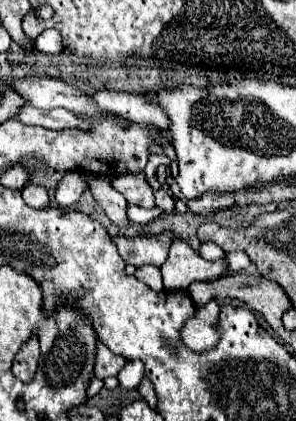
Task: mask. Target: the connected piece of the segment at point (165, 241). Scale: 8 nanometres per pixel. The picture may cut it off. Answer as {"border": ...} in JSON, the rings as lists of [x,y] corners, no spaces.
{"border":[[[164,231],[158,235],[136,235],[130,239],[124,235],[112,237],[124,263],[130,263],[134,267],[142,267],[142,265],[162,267],[174,239],[176,235],[170,231]]]}

